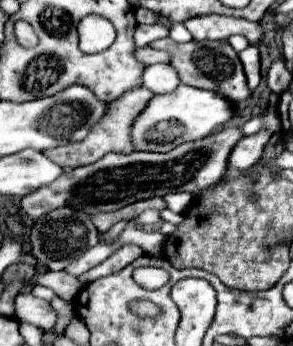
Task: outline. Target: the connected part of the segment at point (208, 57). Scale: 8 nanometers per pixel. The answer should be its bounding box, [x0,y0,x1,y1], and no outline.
[151,37,251,103]

